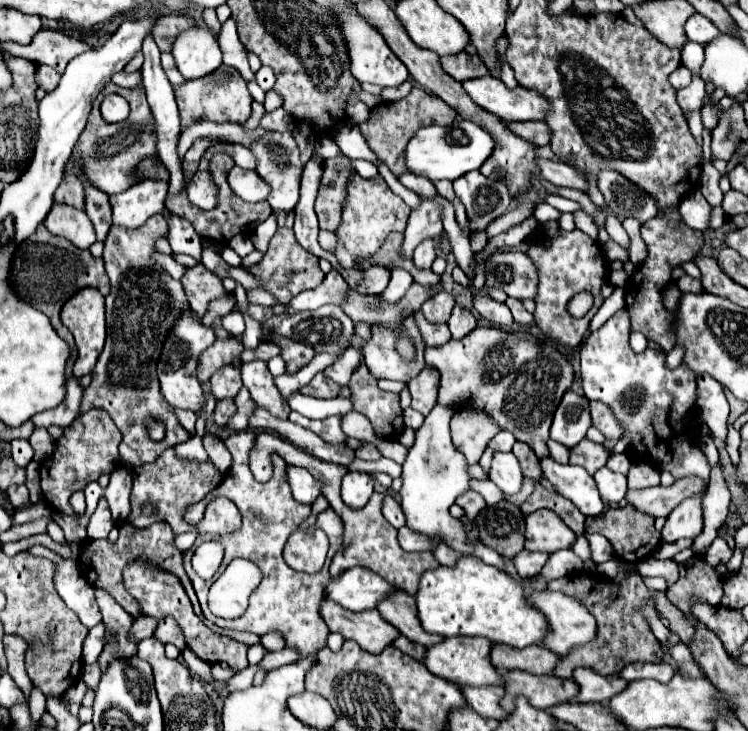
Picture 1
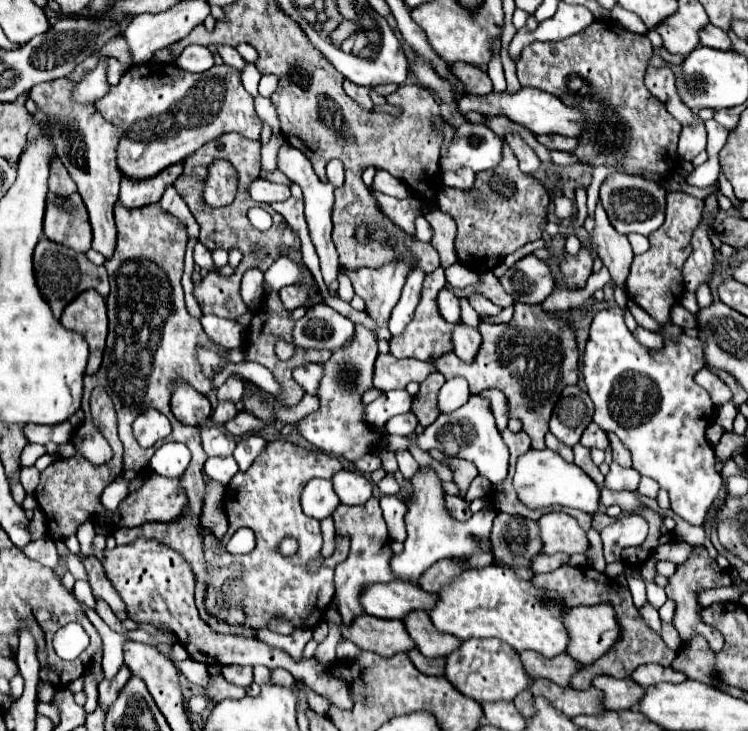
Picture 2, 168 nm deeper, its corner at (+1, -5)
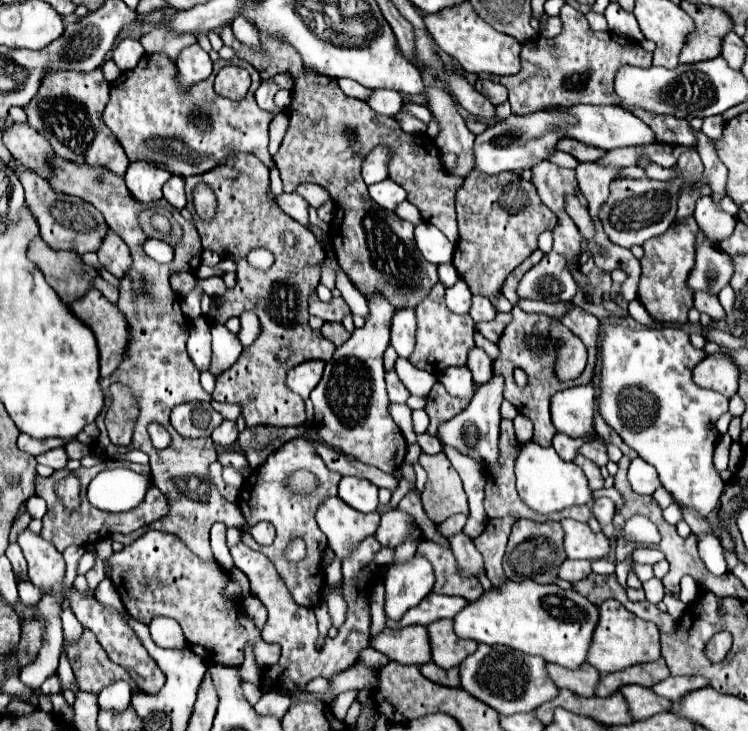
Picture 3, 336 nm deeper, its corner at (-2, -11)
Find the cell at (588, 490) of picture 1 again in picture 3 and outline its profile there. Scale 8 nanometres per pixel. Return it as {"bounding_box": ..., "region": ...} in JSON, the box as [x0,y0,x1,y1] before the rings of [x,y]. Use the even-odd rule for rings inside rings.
{"bounding_box":[516,441,592,515],"region":[[[534,441],[526,443],[516,459],[516,489],[520,499],[536,513],[550,515],[574,505],[586,505],[592,501],[592,489],[580,467],[566,463],[558,457],[554,447],[540,447]]]}

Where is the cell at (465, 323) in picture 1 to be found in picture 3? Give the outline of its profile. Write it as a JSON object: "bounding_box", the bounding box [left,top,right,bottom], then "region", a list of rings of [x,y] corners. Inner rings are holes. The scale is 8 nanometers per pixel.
{"bounding_box":[466,347,492,385],"region":[[[480,347],[470,349],[466,365],[472,371],[474,383],[482,385],[482,383],[488,383],[492,379],[492,359],[488,355],[484,355],[484,351]]]}

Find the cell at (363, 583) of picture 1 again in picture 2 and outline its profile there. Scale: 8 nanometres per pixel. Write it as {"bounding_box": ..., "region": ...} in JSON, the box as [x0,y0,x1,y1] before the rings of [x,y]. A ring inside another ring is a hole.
{"bounding_box":[361,581,437,619],"region":[[[391,581],[391,583],[385,583],[385,585],[377,583],[377,585],[371,585],[369,589],[365,589],[361,593],[361,605],[363,605],[365,613],[381,617],[381,619],[403,619],[411,611],[417,611],[417,609],[425,609],[427,611],[435,603],[437,603],[437,595],[435,593],[427,593],[419,585],[403,583],[403,581]]]}

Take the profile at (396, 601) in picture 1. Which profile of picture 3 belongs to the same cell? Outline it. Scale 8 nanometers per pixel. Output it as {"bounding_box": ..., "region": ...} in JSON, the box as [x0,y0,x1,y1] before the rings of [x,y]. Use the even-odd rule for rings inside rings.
{"bounding_box":[428,619,478,669],"region":[[[438,619],[428,625],[428,637],[432,647],[432,661],[442,669],[460,665],[478,647],[472,641],[456,639],[456,633],[452,631],[452,619]]]}

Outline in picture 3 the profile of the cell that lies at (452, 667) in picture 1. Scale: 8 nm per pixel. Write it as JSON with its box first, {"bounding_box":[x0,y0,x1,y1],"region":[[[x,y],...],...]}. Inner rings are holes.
{"bounding_box":[460,643,558,715],"region":[[[480,643],[476,653],[468,655],[460,663],[460,687],[496,709],[500,715],[528,713],[540,707],[542,703],[556,697],[558,687],[546,675],[546,661],[532,657],[504,645],[484,645]]]}

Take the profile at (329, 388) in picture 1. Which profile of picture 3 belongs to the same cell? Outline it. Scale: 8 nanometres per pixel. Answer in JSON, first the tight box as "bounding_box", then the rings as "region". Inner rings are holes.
{"bounding_box":[286,361,324,399],"region":[[[308,361],[308,363],[300,363],[298,367],[288,371],[286,383],[288,387],[298,393],[302,399],[308,399],[310,391],[320,383],[322,379],[322,371],[324,371],[324,361]]]}

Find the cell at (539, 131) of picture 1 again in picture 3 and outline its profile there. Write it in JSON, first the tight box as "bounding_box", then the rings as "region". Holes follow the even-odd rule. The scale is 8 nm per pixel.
{"bounding_box":[556,139,604,163],"region":[[[560,139],[558,145],[556,145],[556,149],[570,153],[570,155],[576,157],[580,163],[582,163],[582,161],[596,161],[596,159],[600,159],[600,157],[604,155],[602,149],[584,145],[584,143],[576,141],[576,139]]]}

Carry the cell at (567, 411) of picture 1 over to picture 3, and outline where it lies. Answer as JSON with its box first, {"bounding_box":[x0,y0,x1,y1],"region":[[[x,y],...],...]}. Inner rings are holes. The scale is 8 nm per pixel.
{"bounding_box":[550,383,594,439],"region":[[[592,383],[582,387],[570,387],[552,397],[550,403],[552,423],[558,433],[566,433],[572,439],[588,437],[594,433],[594,387]]]}

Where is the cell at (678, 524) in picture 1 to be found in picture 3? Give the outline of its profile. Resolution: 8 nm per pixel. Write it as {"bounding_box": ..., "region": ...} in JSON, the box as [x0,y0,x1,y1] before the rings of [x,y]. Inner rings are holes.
{"bounding_box":[598,325,728,519],"region":[[[608,325],[600,343],[602,371],[600,371],[600,397],[598,411],[602,419],[632,447],[646,463],[650,463],[662,487],[684,509],[694,509],[702,519],[718,505],[724,481],[712,465],[712,453],[718,441],[716,421],[728,411],[728,399],[716,391],[698,387],[692,381],[692,369],[706,353],[690,343],[688,331],[682,327],[658,327],[658,329],[632,329],[624,325]]]}

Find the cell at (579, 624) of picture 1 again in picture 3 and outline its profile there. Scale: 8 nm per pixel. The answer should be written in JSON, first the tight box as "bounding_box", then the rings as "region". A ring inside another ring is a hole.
{"bounding_box":[586,599,660,675],"region":[[[606,599],[598,607],[598,613],[600,613],[600,619],[596,623],[586,661],[592,667],[596,667],[602,675],[622,671],[622,669],[642,663],[642,661],[644,663],[656,661],[660,657],[660,631],[654,623],[636,617],[624,605],[620,605],[616,599]]]}

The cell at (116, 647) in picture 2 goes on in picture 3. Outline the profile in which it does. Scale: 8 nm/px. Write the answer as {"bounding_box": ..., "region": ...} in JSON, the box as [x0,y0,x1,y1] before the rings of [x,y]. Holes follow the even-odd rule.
{"bounding_box":[98,681,130,711],"region":[[[114,681],[112,685],[104,687],[98,695],[98,705],[100,709],[112,709],[112,711],[122,711],[130,705],[130,685],[126,681]]]}

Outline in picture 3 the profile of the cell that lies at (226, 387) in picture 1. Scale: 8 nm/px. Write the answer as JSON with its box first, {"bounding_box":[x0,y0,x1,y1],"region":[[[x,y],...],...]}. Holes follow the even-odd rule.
{"bounding_box":[212,419,238,447],"region":[[[224,419],[220,427],[216,427],[212,431],[212,441],[218,443],[220,447],[230,447],[238,437],[238,427],[236,427],[236,421],[230,421],[230,419]]]}

